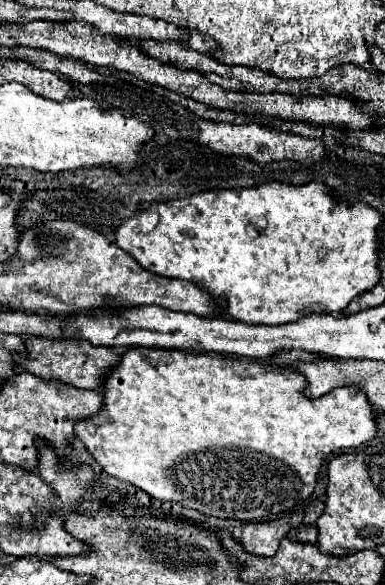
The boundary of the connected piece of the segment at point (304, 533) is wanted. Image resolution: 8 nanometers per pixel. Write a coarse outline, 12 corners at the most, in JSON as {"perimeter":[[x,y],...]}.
{"perimeter":[[301,524],[287,534],[291,540],[317,542],[317,528]]}

